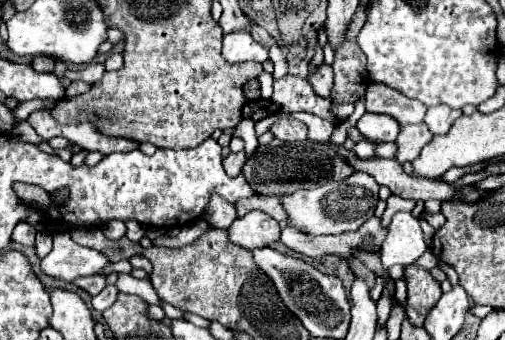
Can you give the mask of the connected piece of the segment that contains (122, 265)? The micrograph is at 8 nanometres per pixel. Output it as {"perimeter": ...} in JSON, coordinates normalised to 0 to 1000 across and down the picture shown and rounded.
{"perimeter":[[[240,765],[236,771],[210,779],[210,785],[206,785],[206,791],[202,794],[200,806],[212,812],[224,800],[259,803],[259,797],[261,797],[261,782],[257,771],[253,765]]]}

